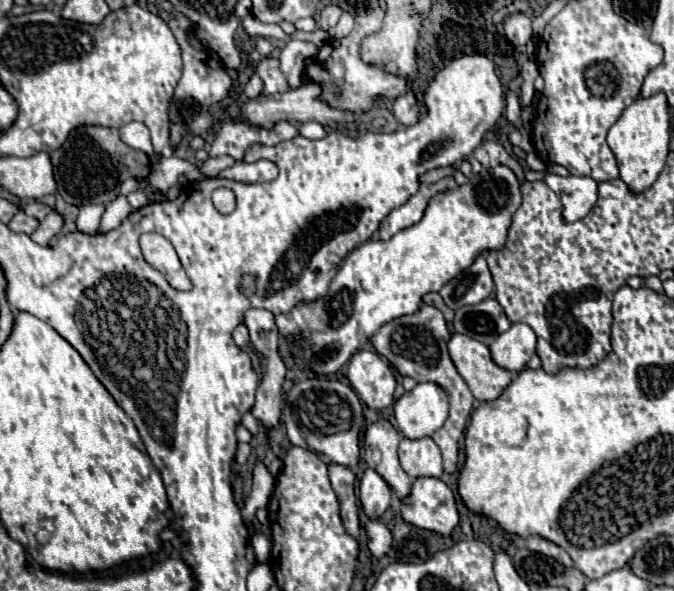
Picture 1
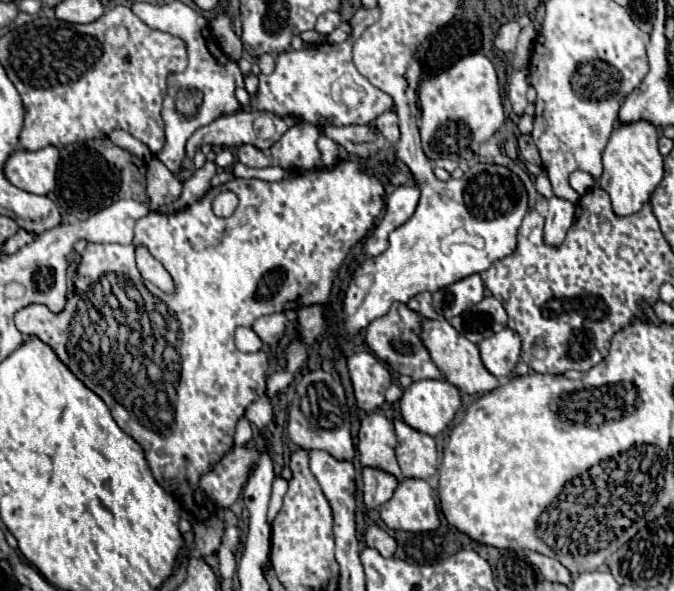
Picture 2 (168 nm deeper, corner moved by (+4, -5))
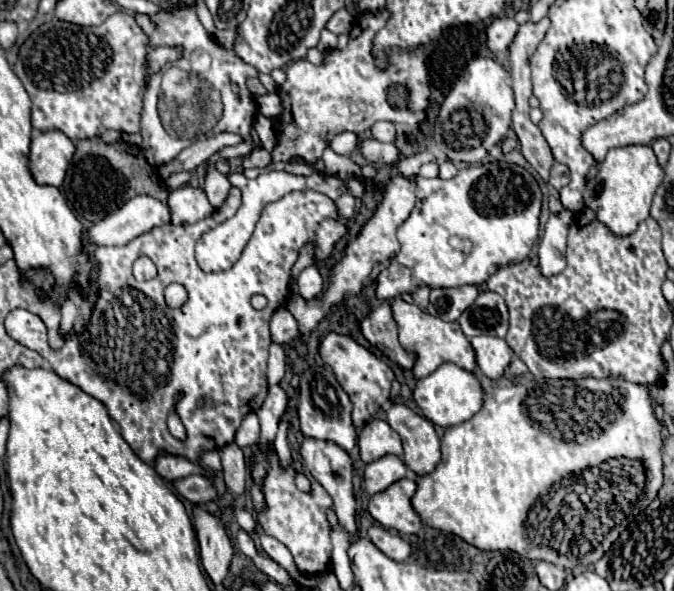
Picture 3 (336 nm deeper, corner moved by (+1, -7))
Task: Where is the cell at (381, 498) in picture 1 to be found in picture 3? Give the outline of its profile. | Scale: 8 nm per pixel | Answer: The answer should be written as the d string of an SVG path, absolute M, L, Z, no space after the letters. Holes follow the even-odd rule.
M386 455L378 461L372 461L364 469L364 489L368 495L376 495L386 491L392 483L404 479L408 475L406 465L402 459L394 455Z

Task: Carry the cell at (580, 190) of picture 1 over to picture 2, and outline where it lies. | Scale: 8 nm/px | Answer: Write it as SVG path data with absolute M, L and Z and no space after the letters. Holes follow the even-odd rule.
M559 197L549 199L549 215L545 219L545 229L543 229L543 239L547 245L559 247L559 243L563 243L567 229L573 223L573 213L575 213L573 203Z

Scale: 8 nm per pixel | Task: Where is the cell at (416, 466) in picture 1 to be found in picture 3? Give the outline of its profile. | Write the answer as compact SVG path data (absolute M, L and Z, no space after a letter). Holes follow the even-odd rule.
M404 405L390 407L386 411L386 421L402 437L402 461L416 479L432 473L440 461L440 439L434 425Z

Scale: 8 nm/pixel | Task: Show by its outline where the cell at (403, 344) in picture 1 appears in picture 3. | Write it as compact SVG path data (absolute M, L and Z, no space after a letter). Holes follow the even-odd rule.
M380 303L360 325L362 335L368 339L370 345L378 347L392 363L400 365L402 369L414 369L416 353L406 351L398 341L398 325L392 315L390 303Z

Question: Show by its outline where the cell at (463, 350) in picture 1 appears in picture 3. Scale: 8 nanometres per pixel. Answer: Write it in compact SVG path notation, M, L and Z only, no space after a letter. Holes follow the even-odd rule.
M394 299L394 319L398 321L398 331L400 331L400 343L404 349L410 349L414 353L418 353L418 361L416 367L412 369L415 379L428 377L430 373L434 373L442 363L454 363L470 373L478 373L476 369L476 353L470 345L470 341L464 337L462 329L458 323L446 323L438 317L432 317L430 313L420 311L416 305L410 305L402 299Z

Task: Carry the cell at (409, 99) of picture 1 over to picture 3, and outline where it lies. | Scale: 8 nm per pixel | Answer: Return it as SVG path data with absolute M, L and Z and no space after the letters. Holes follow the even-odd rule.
M378 121L372 125L372 137L384 143L394 143L396 141L396 127L390 121Z

